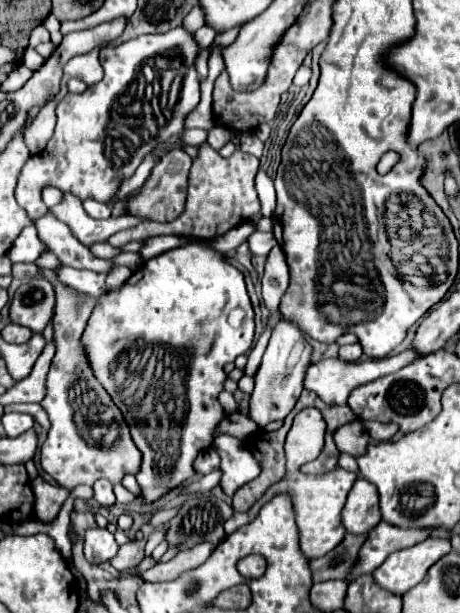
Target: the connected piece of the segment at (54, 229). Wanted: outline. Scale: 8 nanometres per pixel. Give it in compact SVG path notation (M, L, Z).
M50 212L36 220L36 230L38 230L38 238L42 240L42 244L50 252L54 252L64 266L88 268L96 272L108 272L112 268L110 260L100 260L92 256L92 252L72 236L68 226L56 220Z

